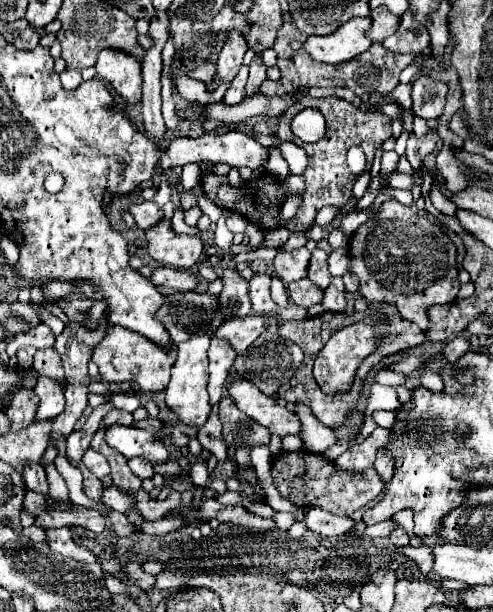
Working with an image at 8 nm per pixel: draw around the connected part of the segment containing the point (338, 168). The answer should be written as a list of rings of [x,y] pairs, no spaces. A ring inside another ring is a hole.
[[[301,97],[293,107],[289,107],[283,113],[279,127],[289,127],[289,123],[293,121],[293,115],[297,115],[305,107],[315,107],[325,115],[327,133],[318,143],[314,144],[306,144],[296,137],[293,140],[295,144],[306,150],[307,157],[309,157],[309,165],[305,169],[303,205],[299,207],[297,215],[285,223],[287,227],[297,229],[297,231],[307,231],[315,223],[315,215],[319,213],[319,209],[323,209],[327,205],[343,207],[347,203],[347,199],[351,197],[353,181],[357,175],[351,173],[347,167],[346,154],[348,149],[353,145],[361,147],[365,157],[367,157],[367,167],[371,167],[375,149],[381,147],[391,137],[391,119],[387,115],[383,115],[379,111],[363,111],[363,109],[355,107],[353,103],[349,103],[345,99],[337,99],[337,97],[323,97],[323,99]]]

